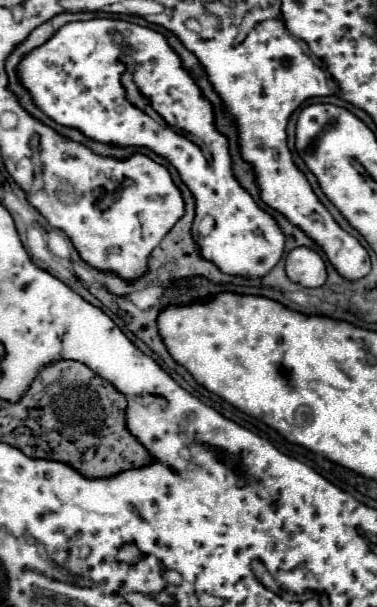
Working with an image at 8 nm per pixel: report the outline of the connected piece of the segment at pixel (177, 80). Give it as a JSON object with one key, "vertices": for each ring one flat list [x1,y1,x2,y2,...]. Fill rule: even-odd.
{"vertices":[[94,18,94,20,88,20,88,22,70,22,70,24,62,26,62,28,60,28,60,30,58,30,58,32,56,32,56,34,54,34,54,36,52,36,52,38,50,38,50,40,48,40,46,44,42,44,42,46,40,46,40,48,36,48,36,50,32,50,32,52,30,52,30,54,28,54,28,56,26,56,24,60,22,60,22,64,18,66,18,72,20,72,22,84,24,84,24,86,28,88,28,92,32,94,32,98,34,98,36,106,38,106,38,108,42,108,42,110,44,110,44,112,46,112,46,114,48,114,48,116,52,118,52,120,56,120,56,122,60,122,60,124,64,124,64,126,74,126,74,128,82,130,82,132,84,132,86,136,90,136,90,138,94,138,94,140,98,140,98,142,110,142,110,144,118,144,118,146,148,146,148,148,150,148,150,150,154,150,156,154,160,154,160,156,164,156,166,160,170,160,170,164,172,164,172,166,176,166,176,170,180,172,180,178,182,178,182,182,184,182,184,184,188,186,189,190,192,190,192,194,194,194,194,198,196,198,196,220,198,220,198,218,202,218,202,216,206,216,206,214,210,214,210,216,214,216,214,218,216,218,216,226,214,226,214,230,212,230,212,232,210,232,208,236,200,238,200,240,198,240,198,246,200,246,200,254,202,254,202,256,204,256,206,260,212,260,212,262,214,262,214,264,216,264,216,266,218,266,218,268,222,270,222,272,226,272,226,274,240,274,240,276,252,276,252,278,256,278,256,276,264,276,264,274,268,274,268,272,270,272,270,270,272,270,272,268,274,268,274,266,278,264,278,260,280,260,280,258,282,258,282,254,284,254,284,234,282,234,282,230,280,230,278,222,276,222,276,220,274,220,274,218,272,218,272,216,270,216,270,214,266,212,266,210,262,210,262,208,260,208,260,206,258,206,258,204,254,202,254,198,250,196,250,192,248,192,246,188,242,188,242,186,240,186,240,182,236,180,236,176,234,176,234,172,232,172,232,156,230,156,230,150,228,150,228,138,226,138,226,136,224,136,222,132,218,132,218,130,216,130,216,126,214,126,214,124,216,124,216,122,214,122,214,120,216,120,216,118,214,118,214,106,212,106,212,102,210,102,210,100,208,100,208,98,206,98,206,96,202,94,202,90,198,88,198,84,194,82,194,78,192,78,192,76,188,74,188,70,184,70,184,66,182,66,182,60,180,60,180,56,178,56,178,54,176,54,176,52,174,52,174,50,172,50,172,48,168,46,168,40,166,40,166,36,164,36,164,34,160,34,160,32,156,32,156,30,152,30,152,28,144,28,144,26,138,26,138,24,132,24,132,22,124,22,124,20,114,20,114,18],[124,48,130,48,130,54,132,54,132,58,136,60,136,72,134,72,134,82,138,84,140,92,142,92,142,94,144,94,144,96,146,96,146,98,148,98,148,100,152,102,154,110,156,110,156,112,158,112,158,114,160,114,160,116,162,116,162,118,166,120,166,124,168,124,168,126,176,126,176,128,180,128,180,130,186,130,186,134,188,134,188,136,184,136,184,134,178,134,178,132,174,132,174,130,172,130,172,128,168,128,168,126,160,126,160,124,158,124,156,120,152,120,152,118,150,118,150,116,148,116,146,112,142,112,140,108,136,108,134,104,130,104,130,100,126,98,126,90,124,90,124,86,122,86,122,82,120,82,120,80,122,80,122,74,124,74,124,70,126,70,126,66,124,66,124,64,122,64,122,62,118,60,118,56,122,54,122,50,124,50],[201,148,202,150,204,150,204,152,206,152,206,154,210,154,210,168,208,168,208,176,206,176,208,180,206,180,206,186,202,186,202,188,200,188,200,183,202,184]]}

